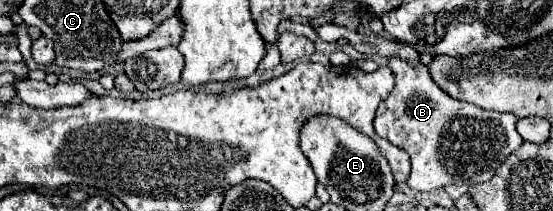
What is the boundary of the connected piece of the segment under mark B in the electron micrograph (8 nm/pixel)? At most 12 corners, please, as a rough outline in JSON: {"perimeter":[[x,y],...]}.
{"perimeter":[[391,58],[375,132],[407,186],[481,184],[523,144],[517,118],[447,96]]}

